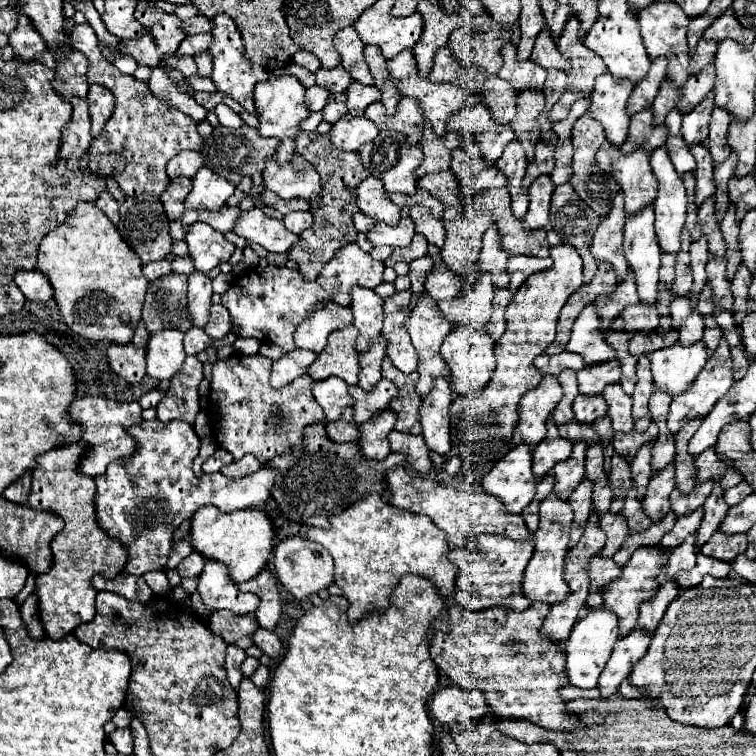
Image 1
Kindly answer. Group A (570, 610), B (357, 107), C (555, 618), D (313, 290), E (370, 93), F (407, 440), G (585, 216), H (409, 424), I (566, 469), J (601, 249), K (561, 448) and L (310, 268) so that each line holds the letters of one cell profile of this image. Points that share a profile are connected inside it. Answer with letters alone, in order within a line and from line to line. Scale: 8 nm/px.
A C
B E
D
F
G
H
I
J
K
L

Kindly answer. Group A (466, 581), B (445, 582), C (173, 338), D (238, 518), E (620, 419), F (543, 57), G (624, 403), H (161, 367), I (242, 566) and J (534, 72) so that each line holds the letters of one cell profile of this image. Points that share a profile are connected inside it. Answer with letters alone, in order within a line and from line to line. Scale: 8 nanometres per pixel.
A
B
C H
D I
E G
F
J

